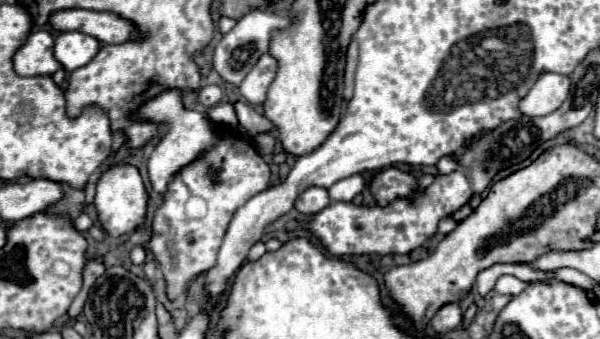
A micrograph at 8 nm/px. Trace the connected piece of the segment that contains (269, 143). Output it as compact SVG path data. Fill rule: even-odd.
M262 133L254 138L254 143L262 155L271 155L276 145L276 139L268 133Z

